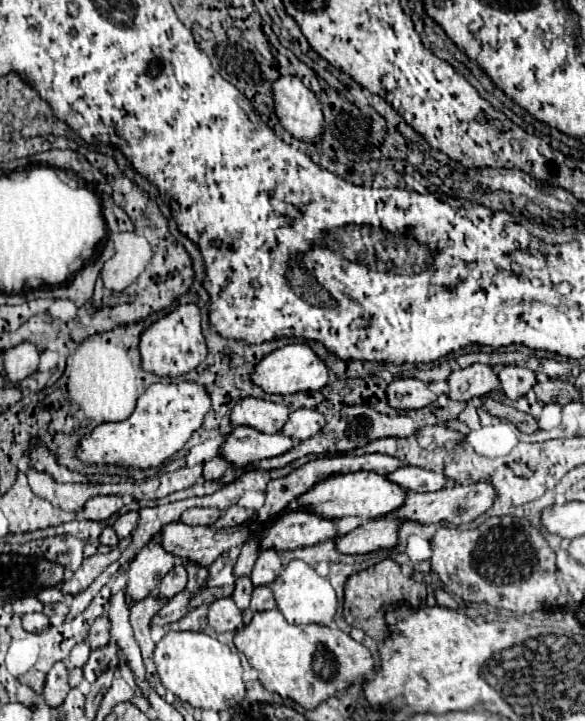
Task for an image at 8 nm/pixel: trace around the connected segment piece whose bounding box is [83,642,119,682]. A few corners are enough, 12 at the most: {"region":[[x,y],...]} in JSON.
{"region":[[115,642],[93,650],[83,676],[87,682],[119,664]]}

